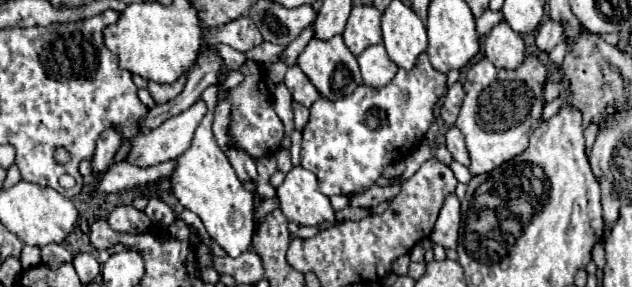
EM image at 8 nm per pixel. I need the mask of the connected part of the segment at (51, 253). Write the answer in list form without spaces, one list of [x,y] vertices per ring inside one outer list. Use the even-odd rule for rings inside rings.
[[[46,244],[40,248],[40,256],[42,256],[42,264],[46,264],[50,268],[58,268],[60,264],[70,262],[74,254],[60,244]]]

